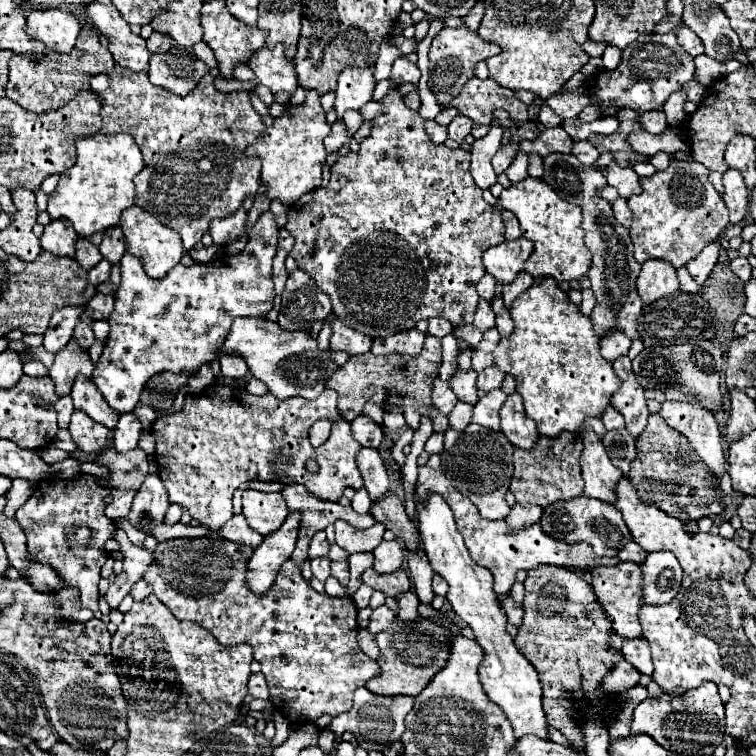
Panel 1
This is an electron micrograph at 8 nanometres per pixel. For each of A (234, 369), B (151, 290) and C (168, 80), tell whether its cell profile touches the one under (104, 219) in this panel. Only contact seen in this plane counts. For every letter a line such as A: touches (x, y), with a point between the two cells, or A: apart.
A: apart
B: apart
C: apart

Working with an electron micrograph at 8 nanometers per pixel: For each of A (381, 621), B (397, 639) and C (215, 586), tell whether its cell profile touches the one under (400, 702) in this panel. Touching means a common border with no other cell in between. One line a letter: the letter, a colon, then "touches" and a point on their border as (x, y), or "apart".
A: apart
B: touches (397, 695)
C: touches (353, 701)

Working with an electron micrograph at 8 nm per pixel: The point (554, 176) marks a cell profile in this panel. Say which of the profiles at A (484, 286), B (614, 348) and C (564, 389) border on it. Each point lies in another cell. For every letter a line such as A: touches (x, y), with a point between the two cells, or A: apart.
A: apart
B: touches (620, 329)
C: touches (593, 327)

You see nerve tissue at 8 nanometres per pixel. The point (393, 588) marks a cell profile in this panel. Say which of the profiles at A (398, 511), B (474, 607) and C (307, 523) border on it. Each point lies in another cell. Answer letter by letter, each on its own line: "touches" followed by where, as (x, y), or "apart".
A: apart
B: apart
C: apart

